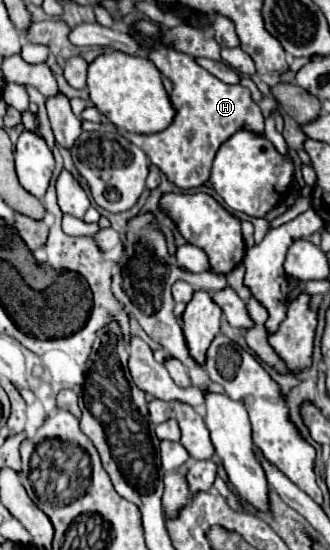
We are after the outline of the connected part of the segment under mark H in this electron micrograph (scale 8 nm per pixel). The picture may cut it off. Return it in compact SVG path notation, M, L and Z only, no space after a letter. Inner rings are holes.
M152 48L148 60L168 78L174 86L170 94L176 116L168 128L156 134L126 134L136 146L140 146L150 162L160 168L170 182L178 188L196 188L210 178L210 168L218 148L238 130L248 130L256 136L264 136L264 116L258 104L250 98L250 90L240 84L224 84L204 70L192 56L176 52L174 48Z

